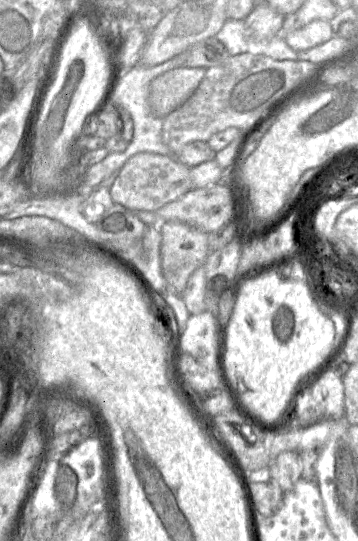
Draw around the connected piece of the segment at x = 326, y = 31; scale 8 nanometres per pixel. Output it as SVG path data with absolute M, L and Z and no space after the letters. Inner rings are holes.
M318 19L293 30L285 36L288 45L297 52L305 51L329 41L334 36L331 22Z

